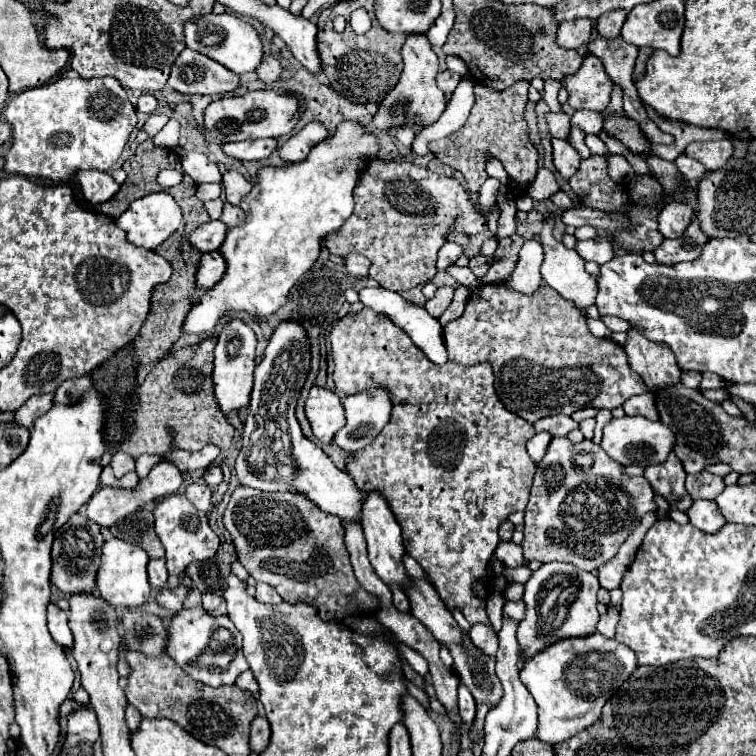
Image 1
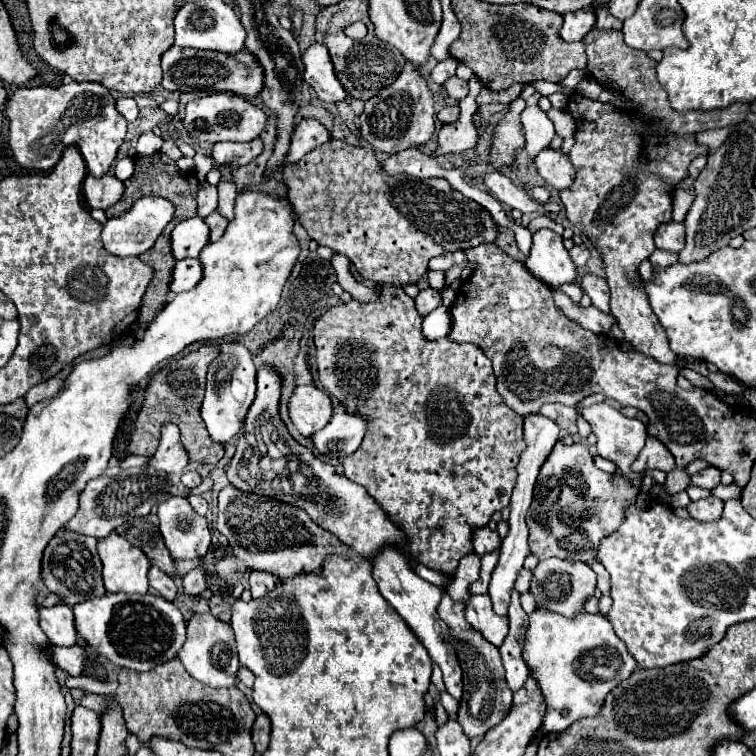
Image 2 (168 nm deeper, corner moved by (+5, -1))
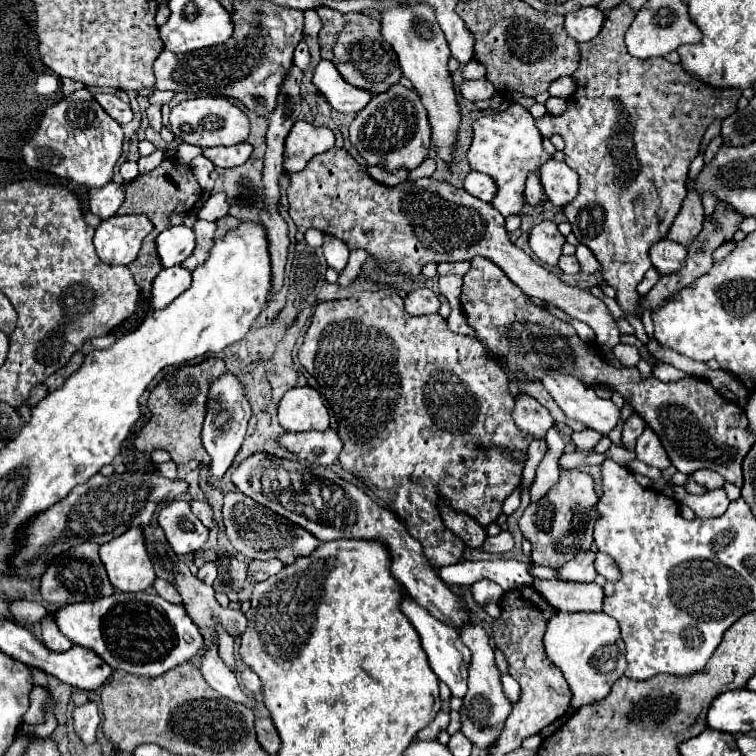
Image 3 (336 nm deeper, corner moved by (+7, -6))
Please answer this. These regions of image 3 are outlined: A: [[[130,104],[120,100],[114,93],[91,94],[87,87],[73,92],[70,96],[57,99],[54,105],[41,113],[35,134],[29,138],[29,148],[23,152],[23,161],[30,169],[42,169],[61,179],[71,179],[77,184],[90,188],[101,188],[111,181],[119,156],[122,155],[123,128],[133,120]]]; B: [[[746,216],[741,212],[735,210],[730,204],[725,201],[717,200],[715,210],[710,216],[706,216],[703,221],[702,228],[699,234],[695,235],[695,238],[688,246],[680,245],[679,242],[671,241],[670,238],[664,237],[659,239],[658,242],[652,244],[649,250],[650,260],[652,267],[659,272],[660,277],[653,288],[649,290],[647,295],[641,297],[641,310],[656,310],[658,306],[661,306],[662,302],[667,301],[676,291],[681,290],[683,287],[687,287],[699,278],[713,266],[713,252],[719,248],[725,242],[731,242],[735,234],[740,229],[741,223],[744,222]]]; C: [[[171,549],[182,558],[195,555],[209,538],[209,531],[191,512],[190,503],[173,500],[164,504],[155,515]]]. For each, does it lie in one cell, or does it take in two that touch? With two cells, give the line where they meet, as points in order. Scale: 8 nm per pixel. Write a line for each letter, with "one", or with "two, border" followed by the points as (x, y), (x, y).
A: two, border (94, 95), (98, 104), (121, 125)
B: two, border (686, 246), (685, 261), (682, 265), (670, 273), (660, 275)
C: one

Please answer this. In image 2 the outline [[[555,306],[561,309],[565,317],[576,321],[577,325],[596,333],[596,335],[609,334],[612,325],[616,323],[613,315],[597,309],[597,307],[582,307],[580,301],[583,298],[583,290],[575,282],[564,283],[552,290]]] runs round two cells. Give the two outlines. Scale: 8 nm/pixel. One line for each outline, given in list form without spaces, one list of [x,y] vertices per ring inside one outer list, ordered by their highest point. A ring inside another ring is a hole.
[[[575,282],[573,284],[564,283],[563,285],[560,285],[558,288],[555,287],[555,290],[561,291],[567,296],[572,299],[573,303],[580,304],[581,299],[583,298],[583,290],[581,287]]]
[[[552,290],[554,296],[555,306],[561,309],[561,312],[565,314],[565,317],[576,321],[577,325],[596,333],[596,335],[609,334],[609,330],[612,325],[616,323],[613,315],[605,313],[597,309],[597,307],[582,307],[582,305],[573,303],[567,294]]]

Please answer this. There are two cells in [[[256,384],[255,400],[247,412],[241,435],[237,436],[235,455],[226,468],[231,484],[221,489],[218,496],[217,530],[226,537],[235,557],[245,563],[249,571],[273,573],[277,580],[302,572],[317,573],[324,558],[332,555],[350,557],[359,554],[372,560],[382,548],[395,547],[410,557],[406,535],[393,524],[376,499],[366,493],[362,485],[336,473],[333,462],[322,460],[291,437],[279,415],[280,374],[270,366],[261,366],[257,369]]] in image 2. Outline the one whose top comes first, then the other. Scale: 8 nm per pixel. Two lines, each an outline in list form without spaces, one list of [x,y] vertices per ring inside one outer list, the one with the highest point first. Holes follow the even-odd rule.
[[[261,366],[256,374],[256,397],[250,405],[249,412],[245,418],[244,428],[241,435],[237,437],[235,455],[231,459],[227,471],[230,485],[237,487],[240,491],[246,491],[279,500],[286,505],[294,505],[305,510],[305,513],[320,525],[322,529],[329,531],[352,550],[353,555],[359,554],[367,559],[375,556],[385,547],[395,547],[410,557],[409,543],[402,529],[393,524],[389,514],[379,506],[372,495],[366,493],[366,489],[351,479],[335,472],[334,463],[322,460],[317,453],[303,447],[291,437],[289,430],[281,420],[279,412],[279,398],[282,384],[280,374],[270,366]]]
[[[230,484],[221,489],[218,497],[217,530],[226,537],[235,557],[245,563],[249,571],[273,573],[280,580],[302,572],[317,573],[328,556],[353,555],[348,545],[316,525],[305,510],[297,506],[240,491]]]

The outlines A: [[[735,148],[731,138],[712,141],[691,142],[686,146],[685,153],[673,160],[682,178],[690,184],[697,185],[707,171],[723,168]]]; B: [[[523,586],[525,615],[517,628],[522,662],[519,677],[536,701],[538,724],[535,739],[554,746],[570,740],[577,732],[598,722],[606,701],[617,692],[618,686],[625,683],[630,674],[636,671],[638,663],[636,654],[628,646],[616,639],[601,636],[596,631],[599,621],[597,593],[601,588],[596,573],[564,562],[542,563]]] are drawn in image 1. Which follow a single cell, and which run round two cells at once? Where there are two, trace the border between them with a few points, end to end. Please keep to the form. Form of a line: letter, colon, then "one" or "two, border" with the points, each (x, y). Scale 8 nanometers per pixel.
A: two, border (685, 152), (699, 161), (707, 170)
B: two, border (595, 631), (585, 636), (559, 639), (522, 662)

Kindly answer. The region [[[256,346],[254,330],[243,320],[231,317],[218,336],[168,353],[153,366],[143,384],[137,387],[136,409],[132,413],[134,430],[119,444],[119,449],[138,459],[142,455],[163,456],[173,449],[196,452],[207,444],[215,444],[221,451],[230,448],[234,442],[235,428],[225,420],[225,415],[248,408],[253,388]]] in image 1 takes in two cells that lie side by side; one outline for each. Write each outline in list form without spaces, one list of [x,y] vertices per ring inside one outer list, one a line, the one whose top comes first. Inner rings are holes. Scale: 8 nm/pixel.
[[[230,318],[224,329],[217,337],[215,350],[213,350],[214,395],[218,399],[219,411],[223,415],[232,414],[233,411],[244,411],[248,408],[253,388],[253,373],[255,369],[257,338],[254,330],[239,318]]]
[[[214,335],[168,353],[153,366],[143,384],[137,387],[136,409],[132,413],[134,430],[119,444],[119,449],[138,459],[142,455],[163,456],[173,449],[196,452],[207,444],[215,444],[221,451],[230,448],[235,428],[219,411],[218,399],[214,395],[212,375],[216,343]]]

